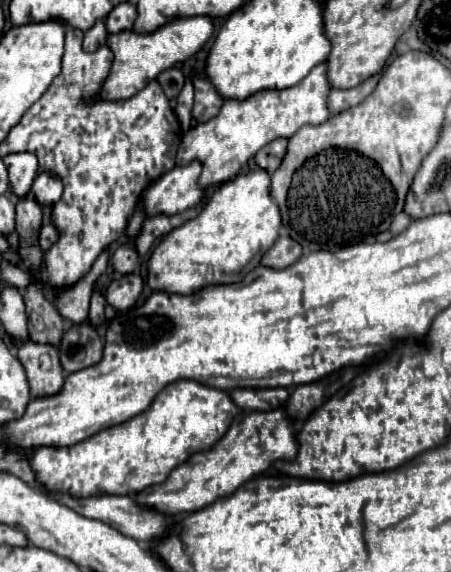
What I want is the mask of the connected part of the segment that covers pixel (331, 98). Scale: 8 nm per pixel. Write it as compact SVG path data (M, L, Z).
M376 74L368 80L364 80L360 86L356 88L350 88L350 90L330 90L328 94L328 110L330 114L340 114L356 104L360 104L374 88L376 88L376 82L382 74Z

